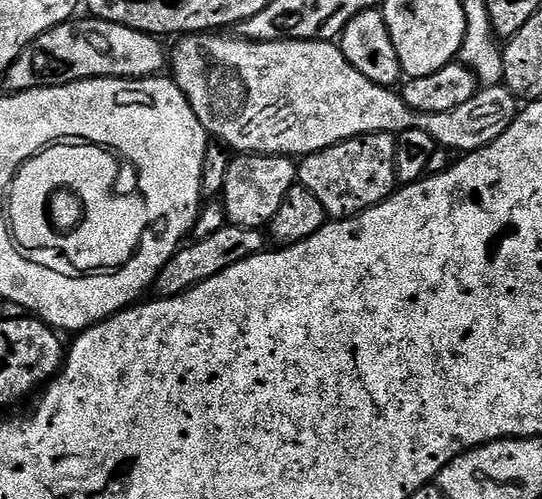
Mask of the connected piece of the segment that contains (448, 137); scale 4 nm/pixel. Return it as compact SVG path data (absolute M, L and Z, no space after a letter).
M224 32L185 34L170 50L170 77L176 83L202 128L215 141L240 154L269 156L307 156L330 148L363 134L391 134L407 130L421 130L429 134L437 147L453 152L471 152L489 146L510 124L518 113L518 99L505 85L477 89L466 104L458 104L450 112L423 114L412 110L395 89L366 80L340 50L335 41L282 40L281 42L250 42L246 38L227 38Z

